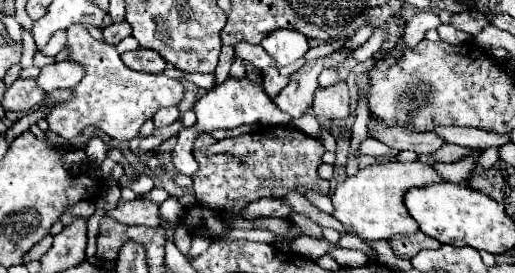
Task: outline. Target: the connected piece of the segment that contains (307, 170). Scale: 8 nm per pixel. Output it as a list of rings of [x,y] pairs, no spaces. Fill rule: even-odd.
[[[280,125],[264,127],[238,137],[219,140],[206,149],[194,149],[194,157],[200,165],[194,179],[194,193],[198,203],[214,211],[238,213],[252,201],[258,199],[280,199],[290,191],[304,193],[306,189],[316,189],[324,195],[330,193],[330,181],[318,177],[320,157],[324,155],[324,145],[320,139],[308,137],[302,131]],[[238,159],[244,163],[238,165]]]

